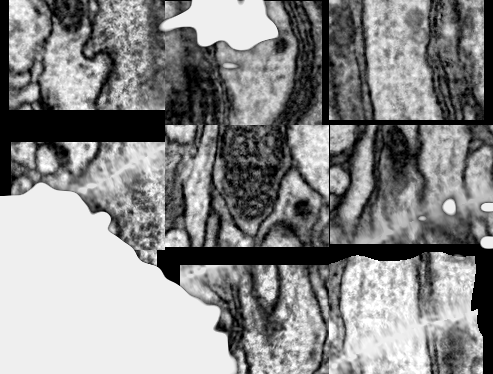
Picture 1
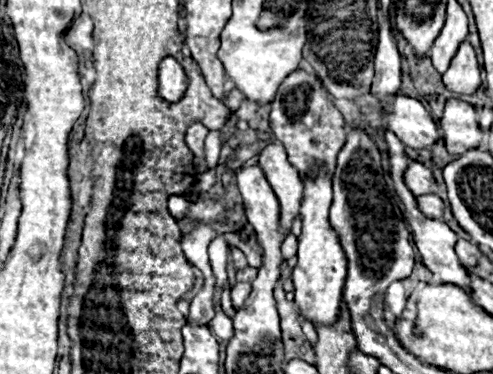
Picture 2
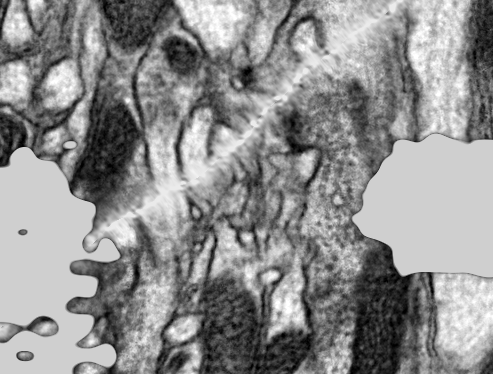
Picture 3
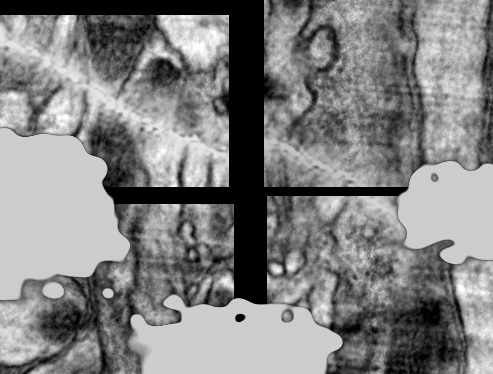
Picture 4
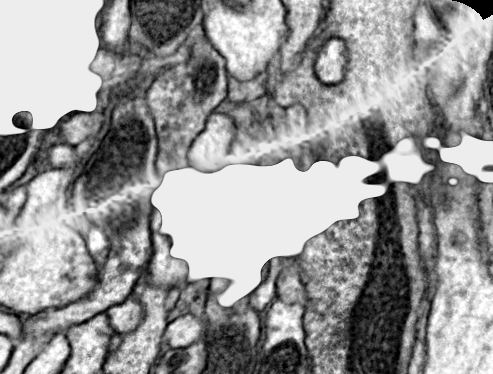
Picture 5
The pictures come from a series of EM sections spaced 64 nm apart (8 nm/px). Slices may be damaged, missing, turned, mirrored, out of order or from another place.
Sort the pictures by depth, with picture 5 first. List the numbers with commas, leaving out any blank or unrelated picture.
5, 2, 3, 4, 1

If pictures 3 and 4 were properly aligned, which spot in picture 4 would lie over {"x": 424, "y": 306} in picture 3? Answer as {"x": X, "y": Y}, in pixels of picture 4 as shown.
{"x": 454, "y": 340}

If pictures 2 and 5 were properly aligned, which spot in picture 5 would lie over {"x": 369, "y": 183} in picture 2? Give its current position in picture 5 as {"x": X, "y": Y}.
{"x": 120, "y": 141}

